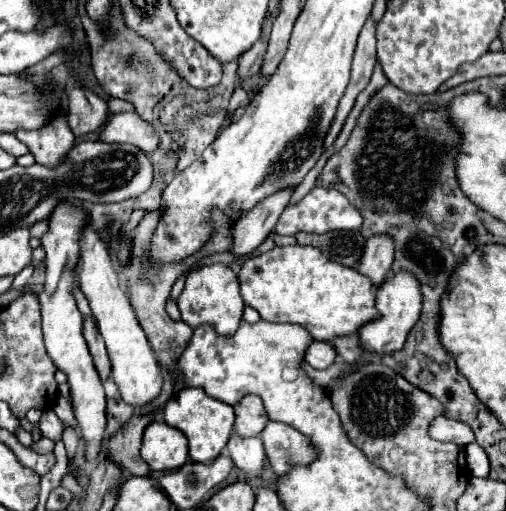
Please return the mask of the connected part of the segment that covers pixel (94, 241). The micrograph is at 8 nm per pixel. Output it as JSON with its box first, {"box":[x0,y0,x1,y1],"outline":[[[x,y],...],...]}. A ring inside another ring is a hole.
{"box":[78,226,162,406],"outline":[[[88,226],[82,232],[80,240],[80,270],[78,270],[78,284],[84,296],[90,302],[90,308],[98,320],[100,334],[106,342],[106,350],[112,364],[112,380],[116,382],[120,396],[130,406],[146,406],[162,392],[162,368],[146,340],[144,330],[136,318],[136,312],[128,300],[126,290],[120,284],[120,274],[116,264],[112,262],[104,242],[98,238],[98,232]]]}

